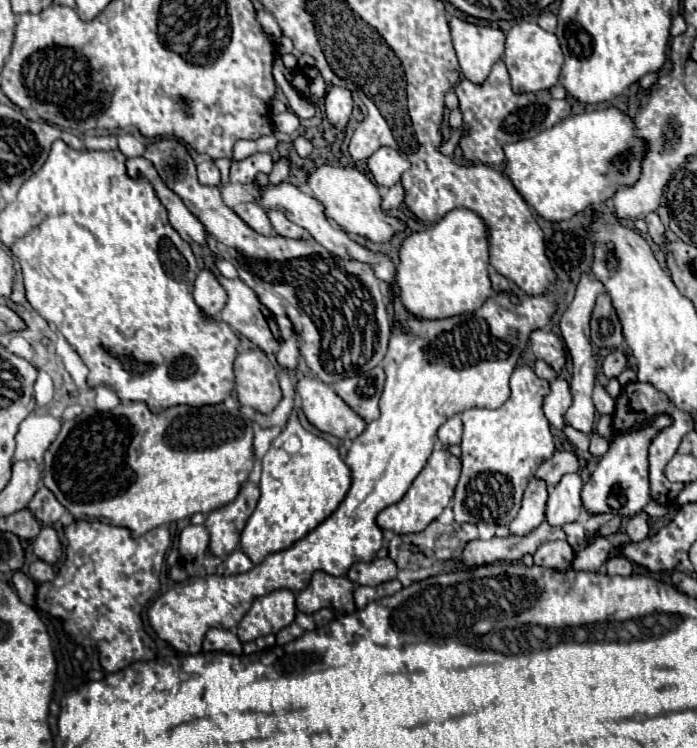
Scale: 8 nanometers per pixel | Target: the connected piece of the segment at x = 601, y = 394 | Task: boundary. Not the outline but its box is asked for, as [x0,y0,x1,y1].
[594,382,616,416]

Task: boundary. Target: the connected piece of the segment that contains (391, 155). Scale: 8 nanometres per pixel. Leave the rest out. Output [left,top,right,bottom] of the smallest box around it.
[368,148,410,186]

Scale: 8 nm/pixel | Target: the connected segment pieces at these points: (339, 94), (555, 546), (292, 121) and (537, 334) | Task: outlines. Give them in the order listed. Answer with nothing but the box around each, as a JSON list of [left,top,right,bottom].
[[326,86,354,130],[534,542,574,572],[272,110,300,134],[530,330,566,370]]

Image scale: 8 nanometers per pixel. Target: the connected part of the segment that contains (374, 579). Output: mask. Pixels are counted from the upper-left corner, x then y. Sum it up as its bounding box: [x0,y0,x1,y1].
[348,558,398,586]

